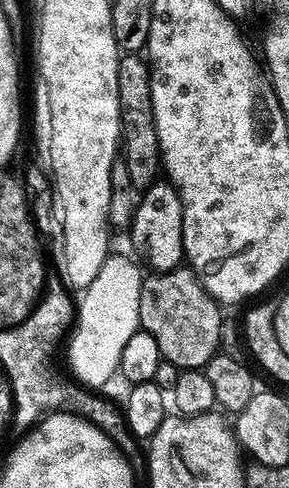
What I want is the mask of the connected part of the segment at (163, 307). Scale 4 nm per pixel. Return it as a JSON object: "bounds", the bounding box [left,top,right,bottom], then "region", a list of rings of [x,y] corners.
{"bounds":[139,265,223,371],"region":[[[186,265],[172,271],[155,271],[148,274],[141,285],[139,325],[149,333],[161,349],[161,357],[184,371],[207,366],[207,362],[220,350],[219,338],[223,335],[223,315],[220,304],[201,285],[194,271]]]}

